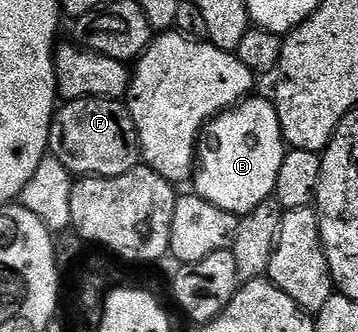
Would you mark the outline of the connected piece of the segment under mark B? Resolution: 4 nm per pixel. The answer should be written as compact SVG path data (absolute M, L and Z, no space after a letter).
M253 98L242 99L206 123L197 140L195 174L191 179L197 186L194 187L196 194L238 217L274 198L279 165L283 165L287 154L276 106L270 100L268 103L265 99Z

